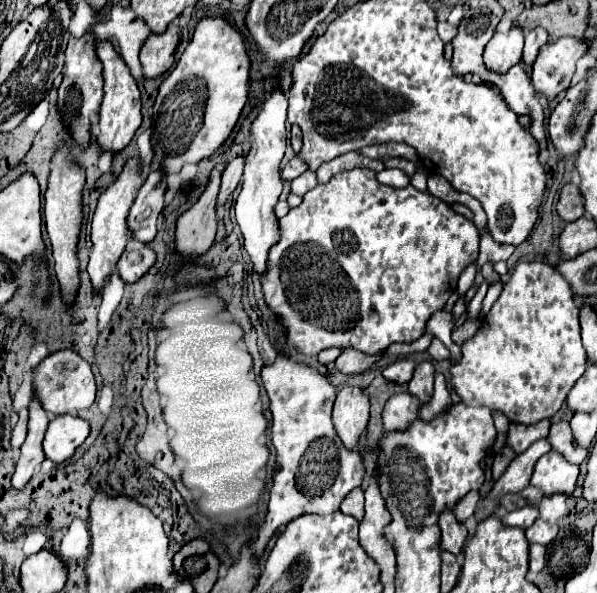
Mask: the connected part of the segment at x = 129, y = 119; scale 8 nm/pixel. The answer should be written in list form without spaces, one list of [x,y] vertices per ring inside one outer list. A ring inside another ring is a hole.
[[[97,40],[97,56],[103,62],[103,78],[105,78],[105,96],[103,96],[101,110],[99,110],[101,134],[97,136],[97,144],[99,144],[101,152],[117,154],[131,142],[135,130],[141,126],[141,96],[139,96],[139,88],[127,68],[127,64],[113,50],[111,42]]]

